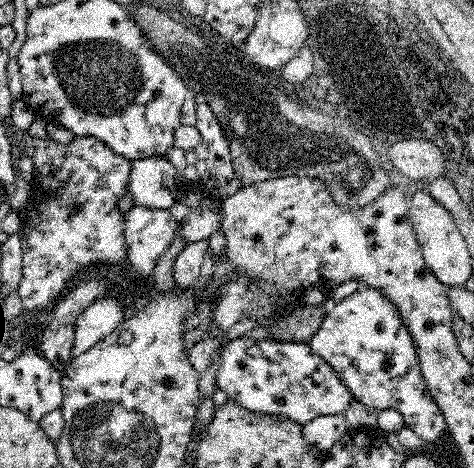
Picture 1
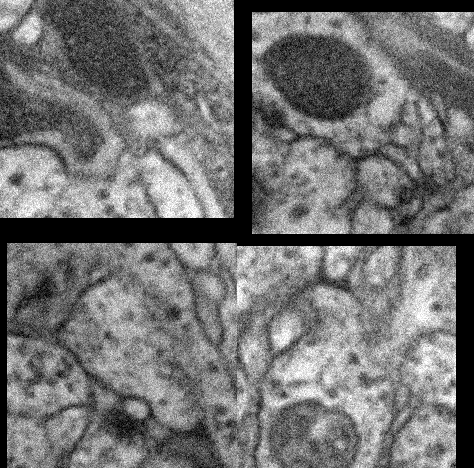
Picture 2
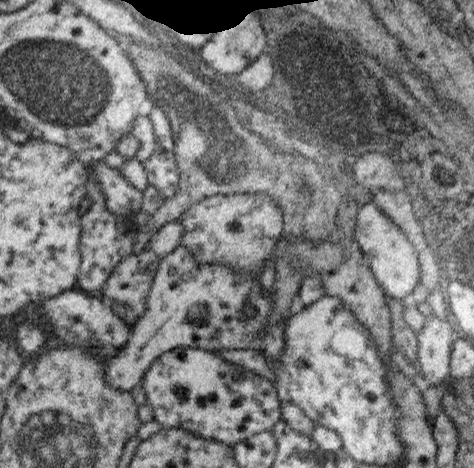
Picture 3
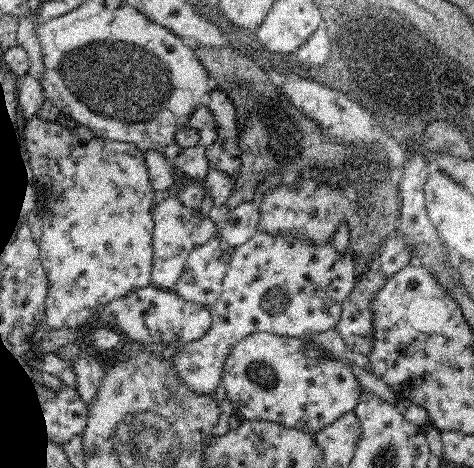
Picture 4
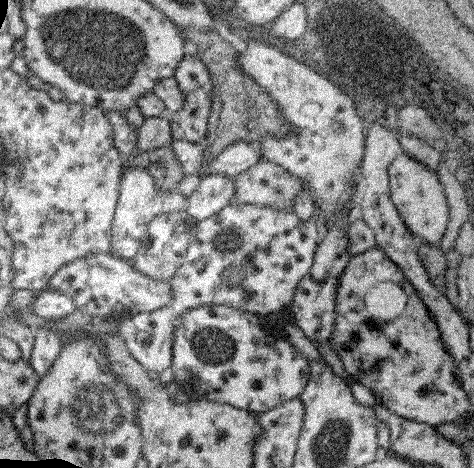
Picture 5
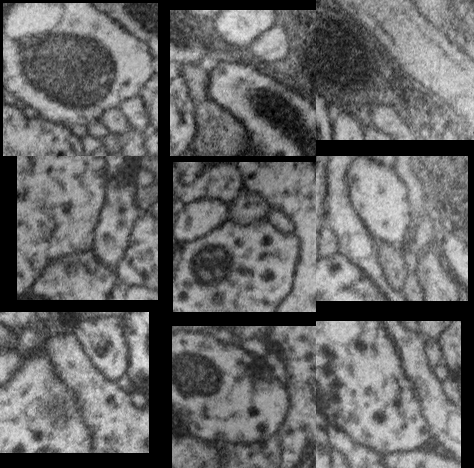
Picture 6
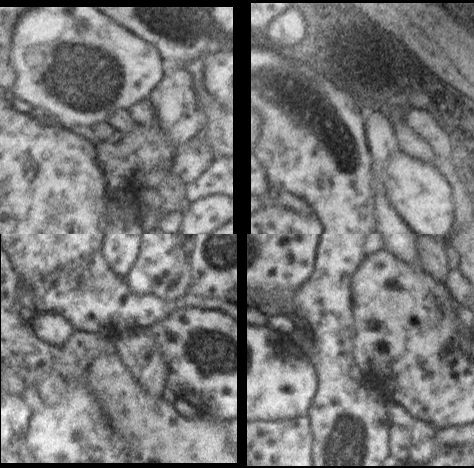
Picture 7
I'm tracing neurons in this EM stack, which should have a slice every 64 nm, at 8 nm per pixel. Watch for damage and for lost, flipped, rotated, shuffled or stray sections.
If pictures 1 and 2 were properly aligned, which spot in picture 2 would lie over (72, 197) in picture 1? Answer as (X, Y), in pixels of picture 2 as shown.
(296, 199)

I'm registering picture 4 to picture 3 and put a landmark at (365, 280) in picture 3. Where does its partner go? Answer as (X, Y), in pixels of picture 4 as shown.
(438, 251)

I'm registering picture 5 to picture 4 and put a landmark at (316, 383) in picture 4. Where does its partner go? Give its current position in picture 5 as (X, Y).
(268, 361)

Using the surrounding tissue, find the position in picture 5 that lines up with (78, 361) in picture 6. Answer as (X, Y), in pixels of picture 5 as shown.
(120, 359)

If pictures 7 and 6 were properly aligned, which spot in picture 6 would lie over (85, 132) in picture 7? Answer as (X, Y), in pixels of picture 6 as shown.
(72, 126)

